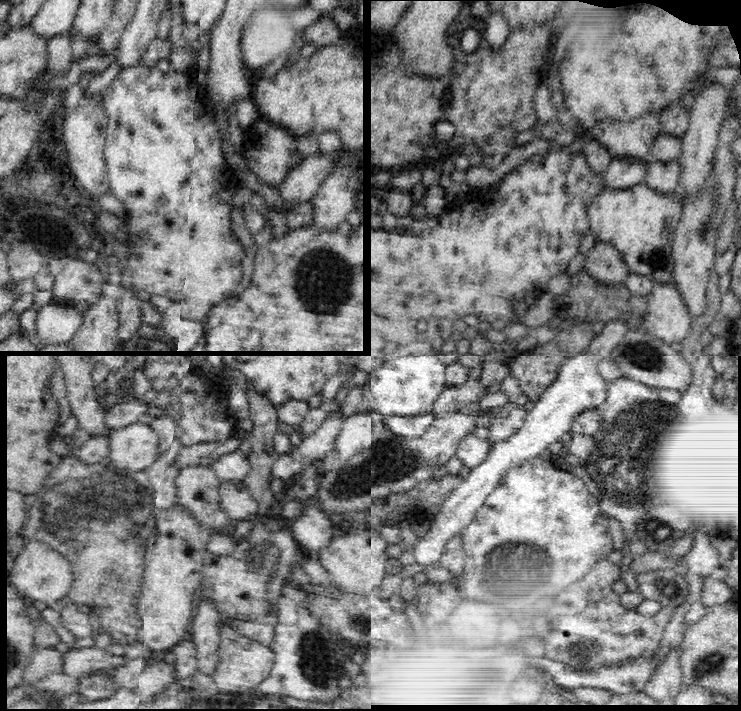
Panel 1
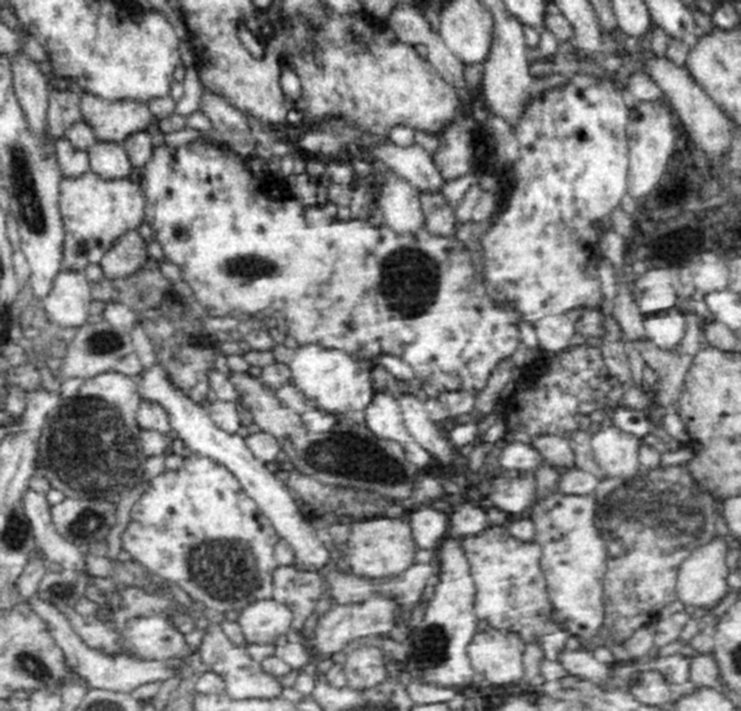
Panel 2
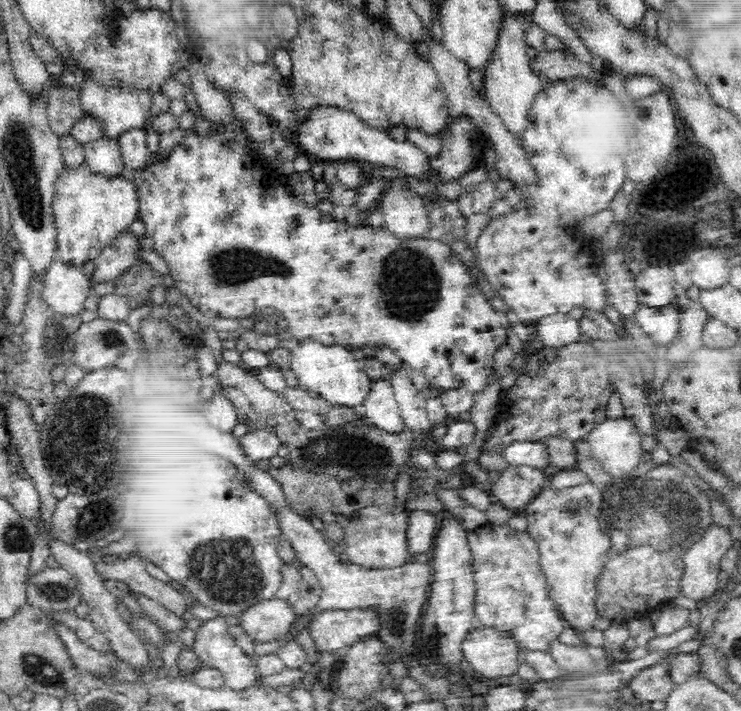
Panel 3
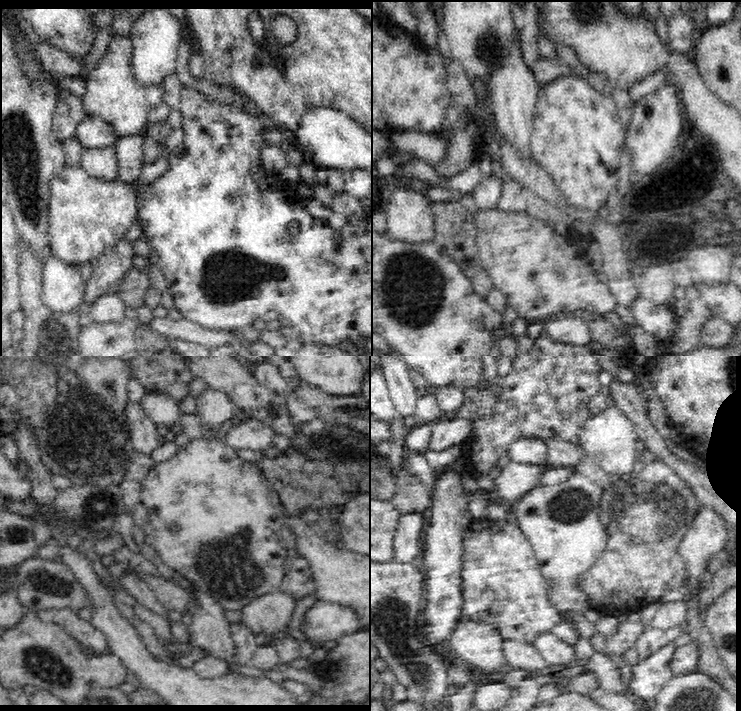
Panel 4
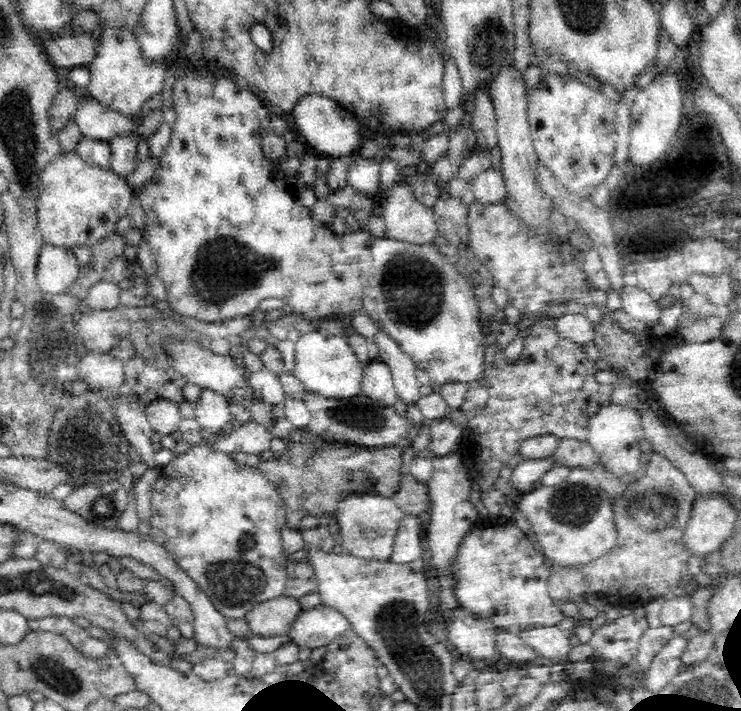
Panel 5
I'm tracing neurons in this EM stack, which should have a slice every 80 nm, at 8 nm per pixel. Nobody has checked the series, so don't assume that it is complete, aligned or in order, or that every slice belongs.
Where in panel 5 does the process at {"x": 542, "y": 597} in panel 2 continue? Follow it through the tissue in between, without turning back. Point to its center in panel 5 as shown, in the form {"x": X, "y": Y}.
{"x": 499, "y": 574}

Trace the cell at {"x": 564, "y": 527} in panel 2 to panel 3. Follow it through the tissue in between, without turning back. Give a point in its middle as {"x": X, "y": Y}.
{"x": 566, "y": 525}

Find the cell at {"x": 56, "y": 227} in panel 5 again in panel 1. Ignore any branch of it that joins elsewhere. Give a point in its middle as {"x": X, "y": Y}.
{"x": 641, "y": 225}

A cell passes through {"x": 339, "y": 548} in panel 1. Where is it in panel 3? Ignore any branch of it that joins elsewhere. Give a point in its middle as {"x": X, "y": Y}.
{"x": 377, "y": 539}

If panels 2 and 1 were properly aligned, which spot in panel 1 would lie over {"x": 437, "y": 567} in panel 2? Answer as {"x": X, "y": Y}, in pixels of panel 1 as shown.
{"x": 309, "y": 573}

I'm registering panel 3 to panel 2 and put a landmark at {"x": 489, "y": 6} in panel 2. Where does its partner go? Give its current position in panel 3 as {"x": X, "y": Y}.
{"x": 489, "y": 6}

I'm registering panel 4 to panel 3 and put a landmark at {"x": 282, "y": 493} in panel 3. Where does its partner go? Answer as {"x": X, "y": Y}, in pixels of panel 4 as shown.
{"x": 280, "y": 487}

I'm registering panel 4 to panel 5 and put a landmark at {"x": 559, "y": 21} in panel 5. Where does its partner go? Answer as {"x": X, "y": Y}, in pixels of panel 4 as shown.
{"x": 561, "y": 22}

